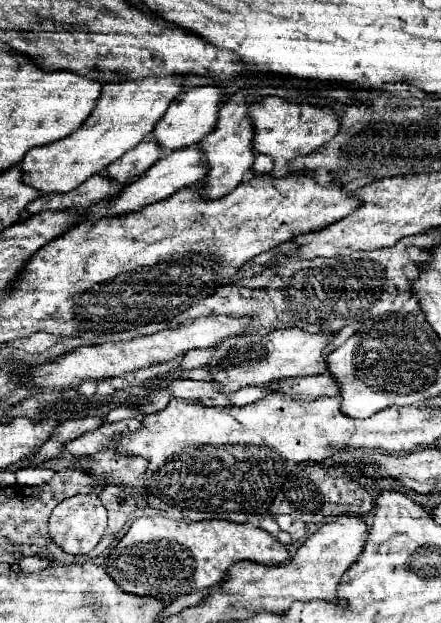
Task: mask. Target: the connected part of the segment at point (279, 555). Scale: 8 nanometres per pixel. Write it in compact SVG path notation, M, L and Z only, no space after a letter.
M139 517L127 535L105 557L105 571L131 595L159 595L173 601L225 579L225 571L237 561L255 561L261 565L279 565L289 557L285 545L275 541L265 529L239 525L231 521L185 523L169 517Z

